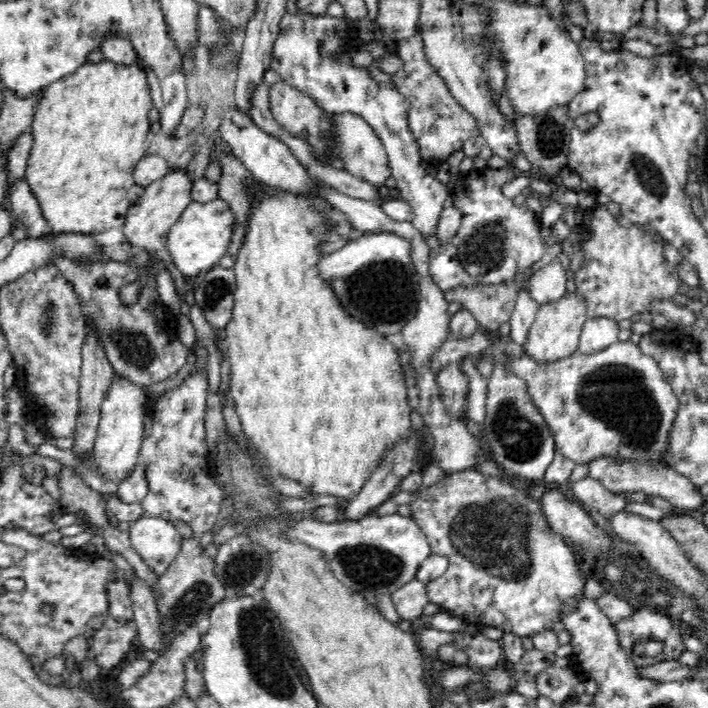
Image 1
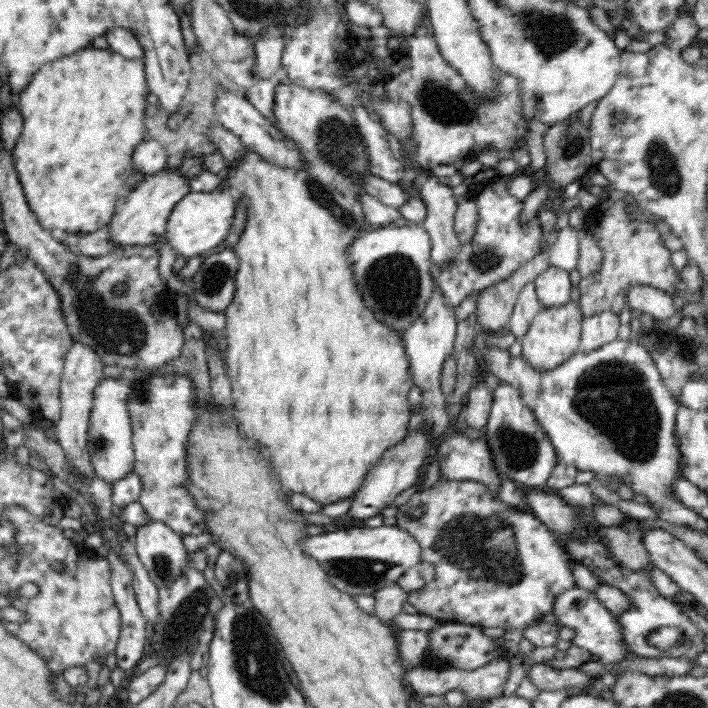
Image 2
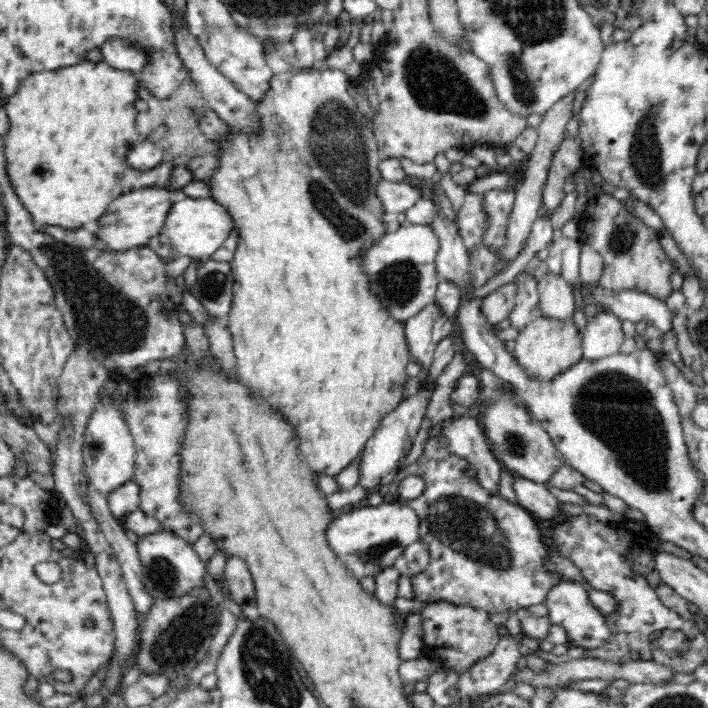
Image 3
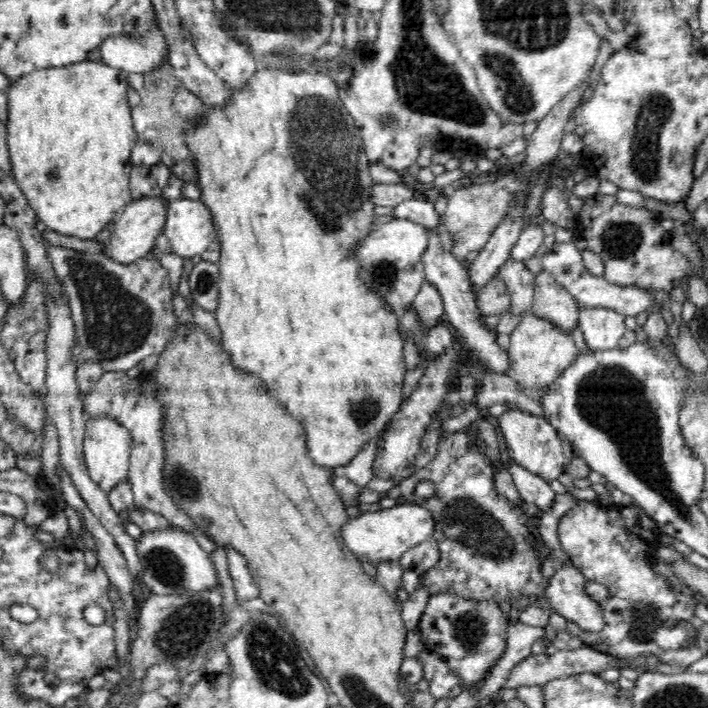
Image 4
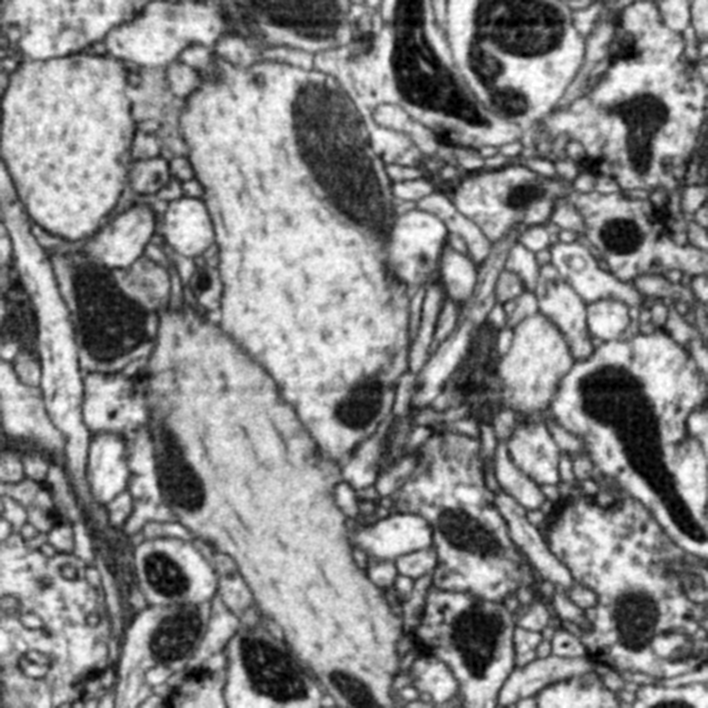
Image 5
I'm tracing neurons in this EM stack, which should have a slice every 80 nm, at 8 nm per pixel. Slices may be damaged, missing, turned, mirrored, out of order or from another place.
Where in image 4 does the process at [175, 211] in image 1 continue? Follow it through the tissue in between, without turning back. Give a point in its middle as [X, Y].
[135, 234]

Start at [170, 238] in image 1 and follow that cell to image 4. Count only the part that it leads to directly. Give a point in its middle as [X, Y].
[190, 228]

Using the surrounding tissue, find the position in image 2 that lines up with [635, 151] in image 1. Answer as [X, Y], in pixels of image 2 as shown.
[659, 153]

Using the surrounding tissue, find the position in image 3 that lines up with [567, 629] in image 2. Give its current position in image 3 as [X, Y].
[566, 630]

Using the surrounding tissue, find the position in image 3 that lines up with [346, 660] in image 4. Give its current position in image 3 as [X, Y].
[339, 668]

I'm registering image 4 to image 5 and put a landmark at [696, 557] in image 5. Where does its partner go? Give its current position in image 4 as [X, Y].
[699, 551]

